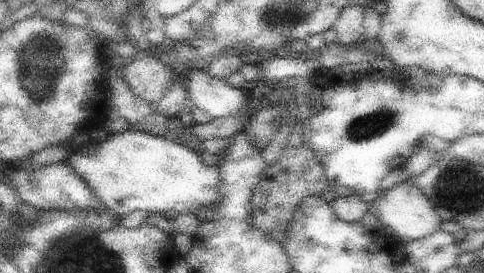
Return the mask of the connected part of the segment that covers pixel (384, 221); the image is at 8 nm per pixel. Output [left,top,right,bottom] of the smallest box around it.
[374,180,443,247]

